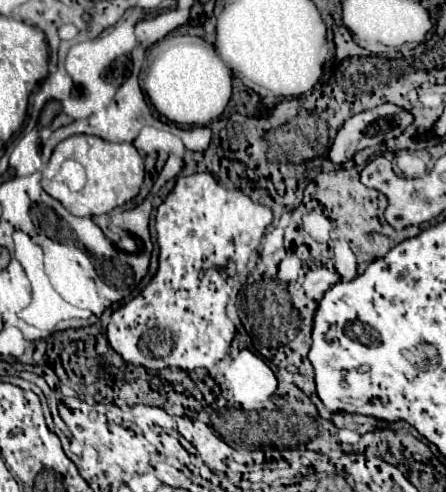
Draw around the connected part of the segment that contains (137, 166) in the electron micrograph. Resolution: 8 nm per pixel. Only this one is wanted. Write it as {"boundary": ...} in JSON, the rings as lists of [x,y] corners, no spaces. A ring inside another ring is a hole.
{"boundary":[[[72,135],[64,139],[62,143],[58,143],[48,161],[48,167],[44,167],[42,171],[42,189],[54,199],[58,199],[76,217],[92,217],[92,215],[110,213],[114,207],[120,207],[126,201],[134,199],[140,191],[142,181],[144,181],[144,161],[132,143],[110,143],[92,135]],[[66,159],[78,161],[86,169],[88,181],[80,193],[72,193],[68,191],[64,183],[58,183],[56,179],[52,179],[52,175],[56,173],[56,165],[60,165]]]}

